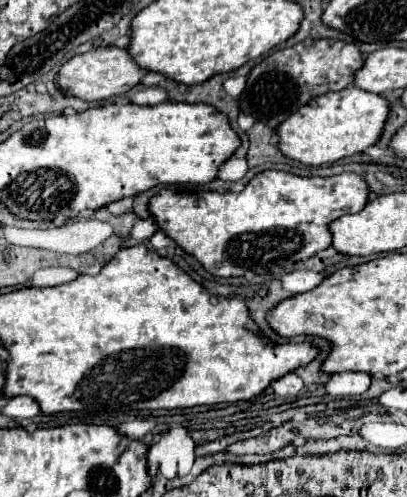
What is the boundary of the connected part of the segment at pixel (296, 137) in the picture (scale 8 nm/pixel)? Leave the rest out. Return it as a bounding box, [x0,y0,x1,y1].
[276,86,390,164]

